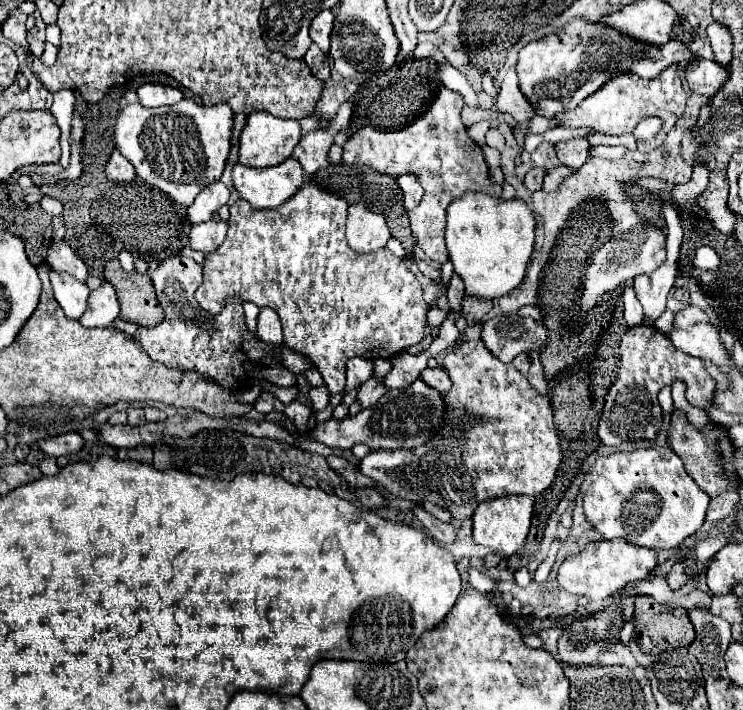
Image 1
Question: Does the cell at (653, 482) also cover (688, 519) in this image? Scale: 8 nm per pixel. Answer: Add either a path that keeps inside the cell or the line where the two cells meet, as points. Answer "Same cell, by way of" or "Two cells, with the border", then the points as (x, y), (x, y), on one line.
Same cell, by way of (669, 498)

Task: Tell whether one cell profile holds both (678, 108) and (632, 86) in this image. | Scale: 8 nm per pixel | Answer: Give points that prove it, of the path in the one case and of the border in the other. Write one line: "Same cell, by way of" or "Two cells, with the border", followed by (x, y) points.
Same cell, by way of (672, 107)

